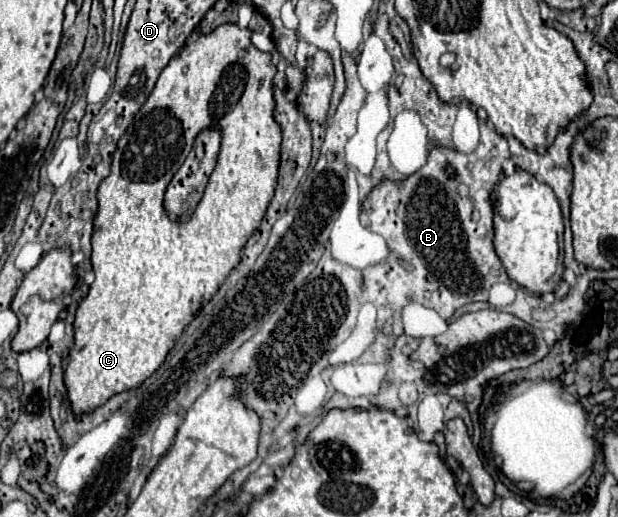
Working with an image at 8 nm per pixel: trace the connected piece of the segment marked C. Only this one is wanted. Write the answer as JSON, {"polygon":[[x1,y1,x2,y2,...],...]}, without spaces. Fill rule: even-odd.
{"polygon":[[223,23,215,31,211,31,209,35,199,35,193,45,185,45,181,49,181,53,175,55,169,61,169,65,161,71,161,75,157,79,157,85,151,91,149,99,137,111,133,123,127,127,127,131,121,135,121,139,117,143,117,151,113,155,111,173,101,181,99,193,97,193,99,211,95,215,93,255,91,255,95,281,91,283,87,297,79,303,79,309,77,309,77,315,75,315,75,347,69,353,69,361,67,361,67,369,65,369,65,383,67,383,71,407,73,407,75,413,85,413,85,411,91,411,91,409,103,405,111,395,141,385,153,371,159,369,159,365,165,361,165,355,175,345,177,337,193,321,195,313,215,295,215,291,219,289,219,285,227,279,229,271,239,265,241,251,243,251,245,243,259,229,259,223,265,217,265,211,267,211,267,207,269,207,269,203,271,203,271,199,275,195,275,179,277,179,277,171,279,171,279,151,281,151,281,127,279,127,279,123,273,117,273,111,275,111,273,77,277,73,277,67,271,63,271,53,263,53,255,45,251,45,251,35,253,35,251,29,241,29,235,23],[207,127,219,127,221,135,223,135,217,167,215,167,215,171,209,177,203,197,197,205,193,217,189,217,187,221,173,221,167,215,165,207,163,207,165,189,167,189,169,181,173,179,173,173,177,173,177,169,181,167,181,163,189,155,197,133,201,129,207,129]]}

